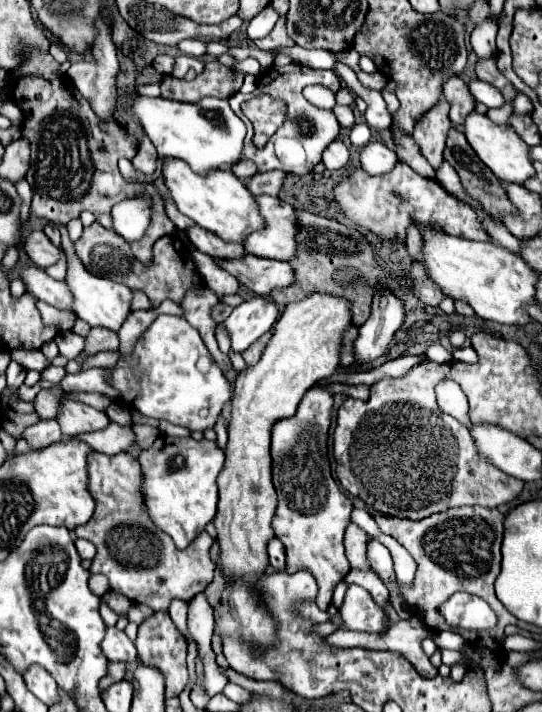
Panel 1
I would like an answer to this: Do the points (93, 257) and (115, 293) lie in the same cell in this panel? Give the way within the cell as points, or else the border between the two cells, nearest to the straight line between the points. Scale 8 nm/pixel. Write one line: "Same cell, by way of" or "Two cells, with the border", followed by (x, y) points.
Two cells, with the border (74, 242), (76, 256), (78, 256), (84, 268), (90, 274), (100, 278), (109, 278), (114, 280), (114, 282), (128, 286), (133, 291)

